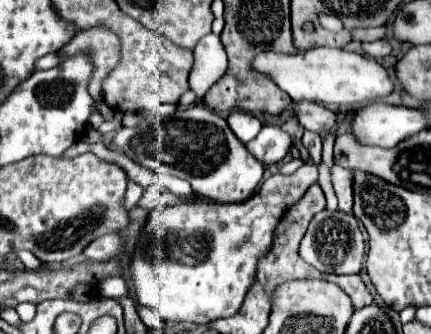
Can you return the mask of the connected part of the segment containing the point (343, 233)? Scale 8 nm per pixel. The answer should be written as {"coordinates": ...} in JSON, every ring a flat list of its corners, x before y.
{"coordinates":[[328,209,320,211,312,219,300,245,300,257,322,273,336,273,336,275,358,273,362,267,362,255,364,255,364,237,362,231,358,229,358,221,344,211,328,211]]}

